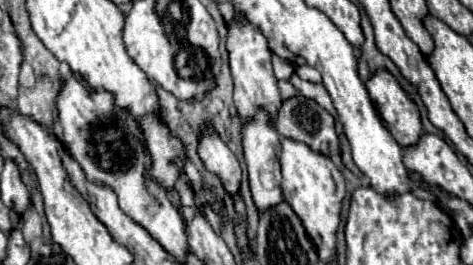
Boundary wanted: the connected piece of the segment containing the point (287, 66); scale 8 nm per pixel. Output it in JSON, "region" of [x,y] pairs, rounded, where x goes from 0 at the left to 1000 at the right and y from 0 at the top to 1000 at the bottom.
{"region":[[[575,211],[575,249],[579,249],[579,279],[588,302],[609,302],[622,272],[622,249],[609,226],[596,226],[592,211]]]}

